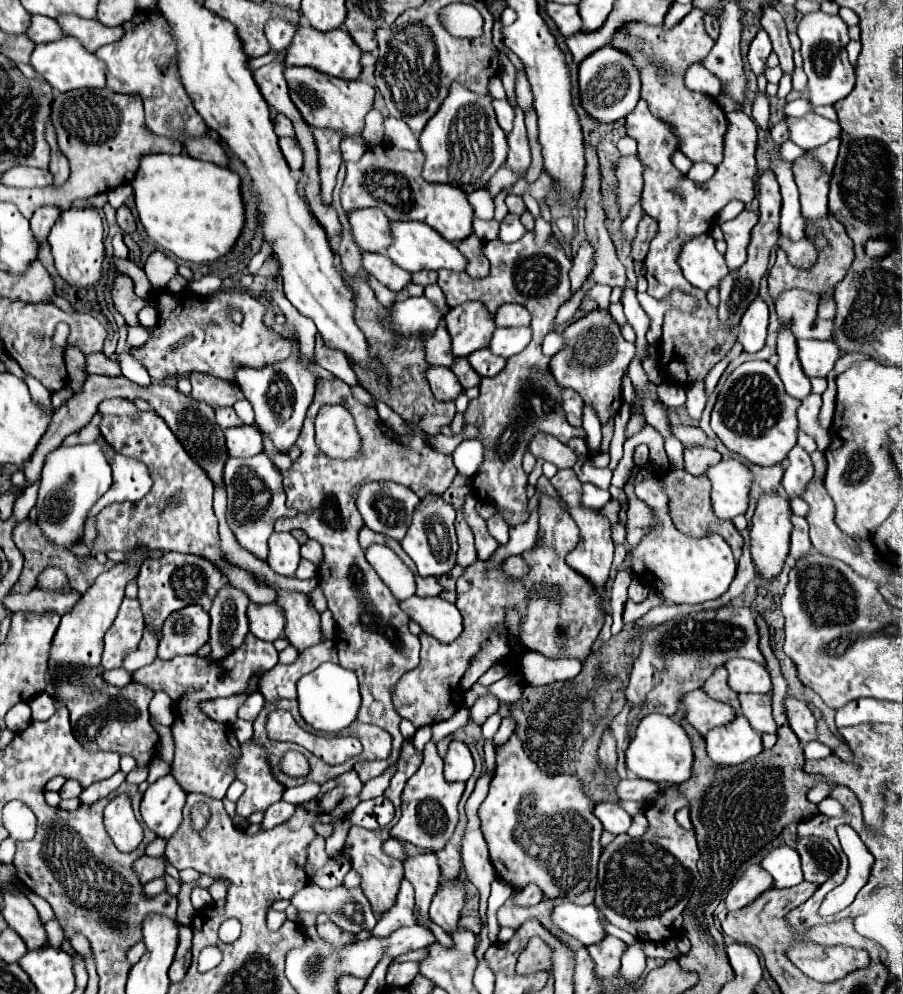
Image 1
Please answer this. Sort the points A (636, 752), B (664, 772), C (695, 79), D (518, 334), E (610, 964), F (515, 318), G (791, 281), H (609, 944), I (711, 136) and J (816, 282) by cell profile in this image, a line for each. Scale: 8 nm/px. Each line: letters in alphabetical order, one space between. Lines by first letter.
A B
C
D
E H
F
G J
I

